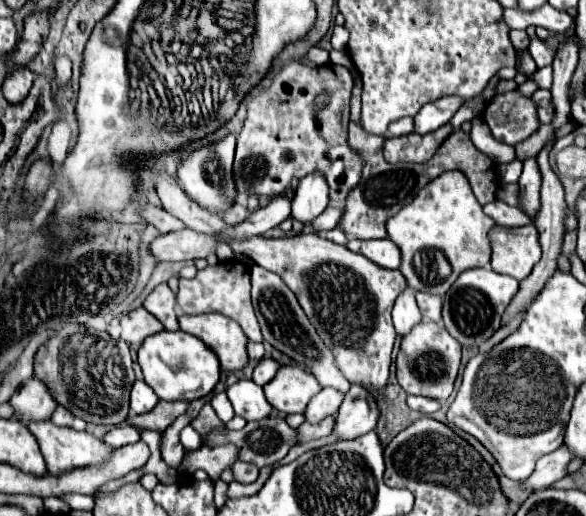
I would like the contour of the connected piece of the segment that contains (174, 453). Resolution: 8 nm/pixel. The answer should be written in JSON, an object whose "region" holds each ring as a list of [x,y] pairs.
{"region":[[[189,412],[181,414],[181,416],[161,434],[161,442],[159,442],[161,456],[163,456],[163,460],[165,460],[169,466],[173,466],[173,468],[177,468],[179,460],[181,460],[183,454],[185,454],[185,448],[183,448],[183,444],[179,442],[179,432],[181,432],[187,424],[191,424]]]}

